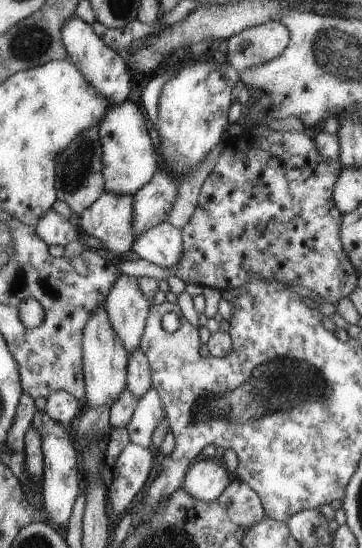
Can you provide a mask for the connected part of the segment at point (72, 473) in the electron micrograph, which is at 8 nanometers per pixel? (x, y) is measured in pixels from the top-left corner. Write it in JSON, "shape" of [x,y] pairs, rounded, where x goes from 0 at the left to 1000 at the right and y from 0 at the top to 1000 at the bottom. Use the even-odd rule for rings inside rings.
{"shape":[[[99,748],[88,777],[119,799],[122,865],[113,878],[119,929],[110,951],[135,954],[174,969],[193,949],[213,905],[221,901],[218,880],[227,869],[224,843],[188,788],[144,766],[122,750]]]}

